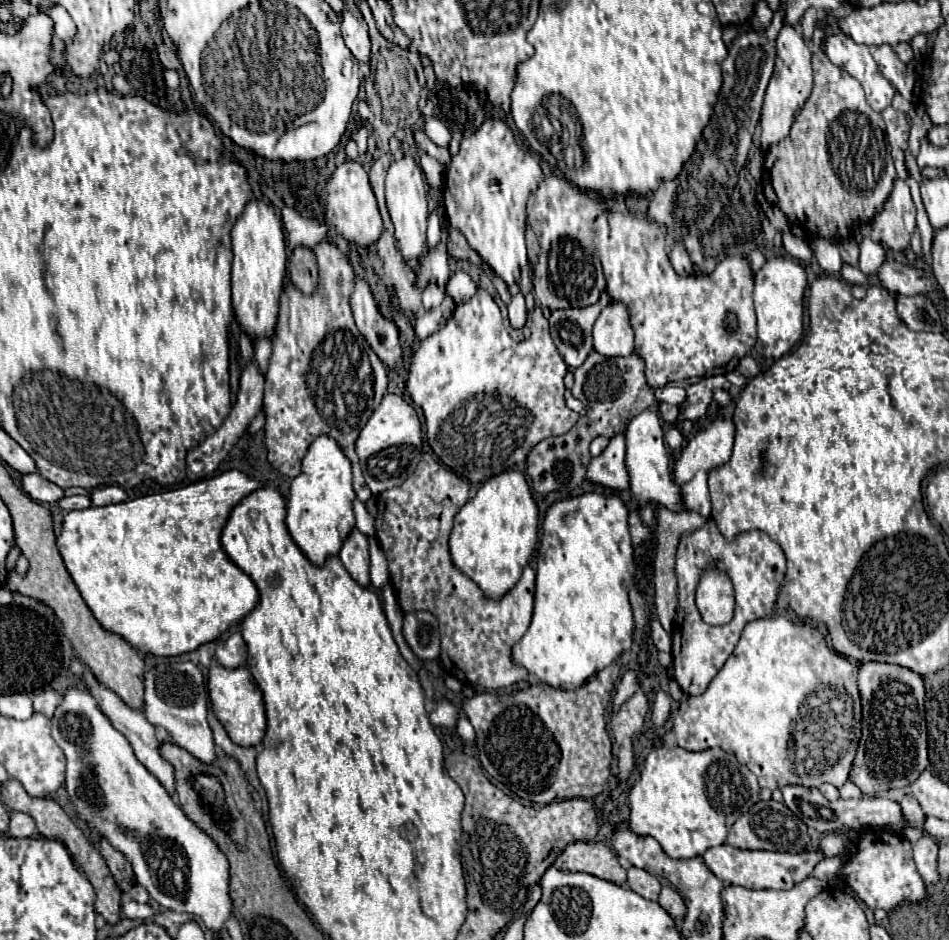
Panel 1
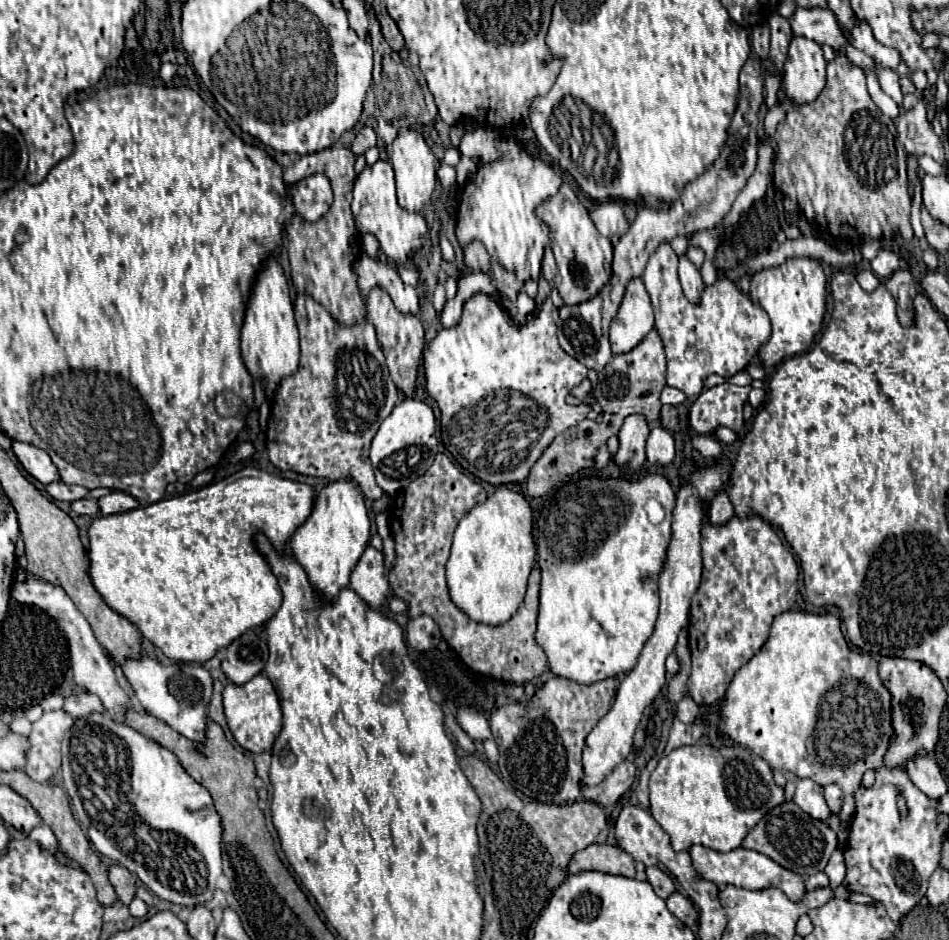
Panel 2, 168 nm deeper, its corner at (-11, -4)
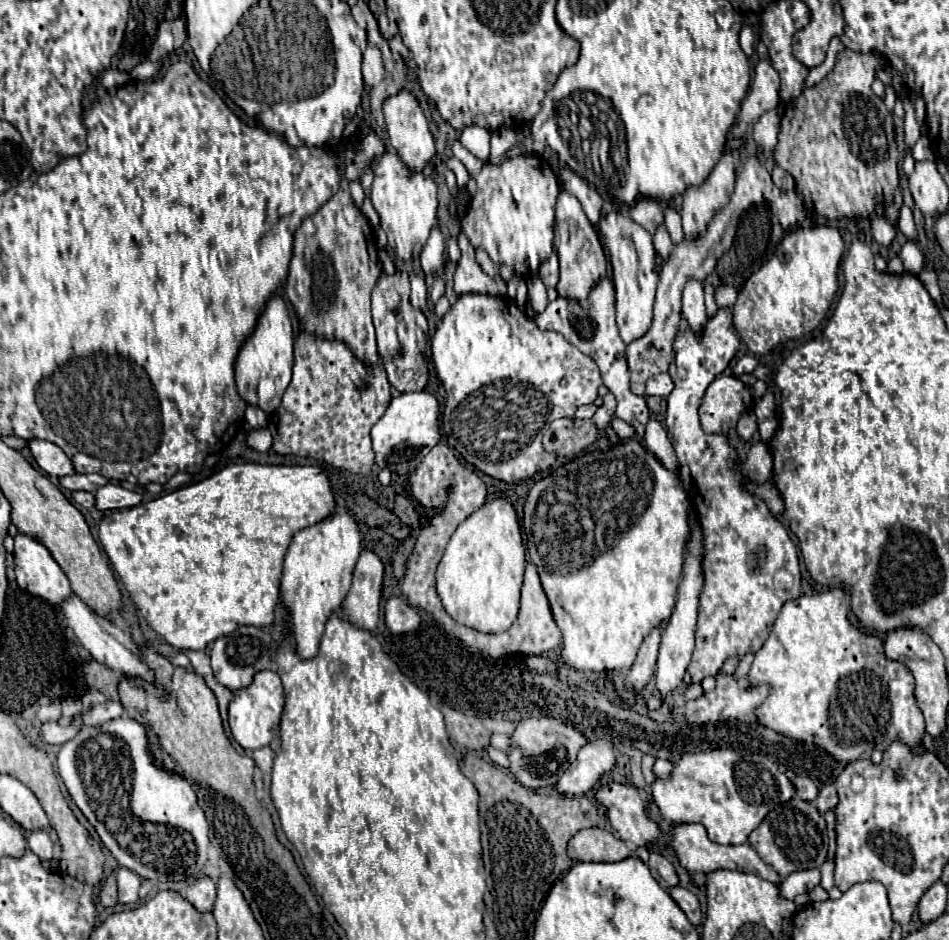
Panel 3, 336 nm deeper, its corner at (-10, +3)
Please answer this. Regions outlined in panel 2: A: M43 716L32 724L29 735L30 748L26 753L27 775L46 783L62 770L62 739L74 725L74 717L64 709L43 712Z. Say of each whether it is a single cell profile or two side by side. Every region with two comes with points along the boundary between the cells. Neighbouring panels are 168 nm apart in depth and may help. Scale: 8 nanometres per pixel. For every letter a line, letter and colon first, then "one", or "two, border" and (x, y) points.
A: one

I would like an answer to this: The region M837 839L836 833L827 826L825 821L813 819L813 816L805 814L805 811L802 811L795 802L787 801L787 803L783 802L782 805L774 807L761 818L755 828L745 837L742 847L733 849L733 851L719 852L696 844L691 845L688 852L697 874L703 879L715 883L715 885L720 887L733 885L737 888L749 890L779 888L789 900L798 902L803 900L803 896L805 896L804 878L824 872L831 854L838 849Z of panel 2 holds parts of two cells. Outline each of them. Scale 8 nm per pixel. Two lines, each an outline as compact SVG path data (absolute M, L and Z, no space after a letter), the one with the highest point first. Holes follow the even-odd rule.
M787 801L761 818L745 837L742 847L767 855L781 867L806 878L824 872L831 854L838 849L837 839L836 833L825 821L813 819L813 816L805 814L795 802Z
M696 844L691 845L688 852L697 874L720 887L733 885L737 888L749 890L761 890L770 887L779 888L792 902L801 901L805 896L804 878L797 875L797 873L793 873L793 871L788 871L785 867L781 867L767 855L762 855L752 849L739 847L733 849L733 851L719 852Z

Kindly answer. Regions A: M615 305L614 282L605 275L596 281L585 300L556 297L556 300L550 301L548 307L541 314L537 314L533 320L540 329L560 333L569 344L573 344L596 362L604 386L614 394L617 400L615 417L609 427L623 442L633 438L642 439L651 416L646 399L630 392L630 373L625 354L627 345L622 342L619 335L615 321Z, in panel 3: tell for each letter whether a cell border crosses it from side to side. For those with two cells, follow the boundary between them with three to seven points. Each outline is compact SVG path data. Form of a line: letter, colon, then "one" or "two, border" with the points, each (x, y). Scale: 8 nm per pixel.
A: two, border (615, 417), (617, 416), (627, 422), (633, 428), (635, 437)

